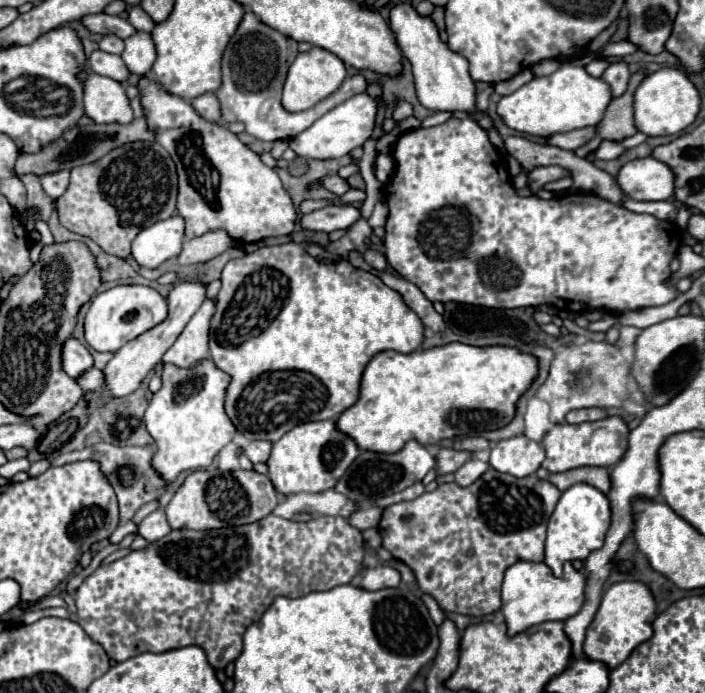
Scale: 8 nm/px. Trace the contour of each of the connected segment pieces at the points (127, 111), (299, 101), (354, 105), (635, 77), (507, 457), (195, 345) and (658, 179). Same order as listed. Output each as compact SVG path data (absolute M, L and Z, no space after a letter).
M88 68L80 72L80 80L84 82L86 116L90 116L98 124L132 122L132 106L120 82L108 76L98 76Z
M312 46L308 52L300 52L296 56L296 60L292 62L290 70L288 70L288 78L284 82L284 96L282 96L282 104L284 108L288 108L288 112L302 112L312 108L314 104L318 104L320 100L328 98L332 92L336 92L340 88L340 84L346 78L346 66L344 62L318 46Z
M356 94L348 98L346 102L338 104L330 112L326 112L322 118L318 118L308 130L300 132L296 138L290 140L290 148L298 156L310 156L316 160L328 160L328 158L342 158L356 146L362 146L374 130L376 124L376 112L378 112L378 102L364 94Z
M638 70L636 74L632 74L628 90L620 98L612 98L612 102L606 108L604 120L598 124L598 134L588 144L584 144L576 150L578 156L588 156L590 152L594 152L598 148L600 140L624 140L638 132L634 126L632 104L634 104L634 92L646 76L648 76L646 70Z
M526 436L500 440L490 452L490 466L498 472L524 478L534 474L544 460L544 448Z
M208 298L200 306L200 310L192 316L184 332L178 336L178 340L162 356L162 362L170 362L180 368L190 368L192 364L196 364L196 360L208 358L210 356L208 330L210 330L210 318L214 312L216 312L216 300Z
M652 156L624 164L616 182L632 200L670 200L674 192L672 170Z

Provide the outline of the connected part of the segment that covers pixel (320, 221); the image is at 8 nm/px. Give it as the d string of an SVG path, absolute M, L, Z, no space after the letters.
M324 206L316 212L304 214L300 218L300 226L306 230L322 230L322 232L334 232L338 228L350 228L360 218L360 212L350 206Z

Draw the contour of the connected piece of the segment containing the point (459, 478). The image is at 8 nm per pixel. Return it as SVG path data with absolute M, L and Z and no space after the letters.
M472 458L472 460L464 462L464 464L454 472L456 484L458 484L458 486L470 486L470 484L476 482L486 470L488 470L488 464L486 464L486 462Z

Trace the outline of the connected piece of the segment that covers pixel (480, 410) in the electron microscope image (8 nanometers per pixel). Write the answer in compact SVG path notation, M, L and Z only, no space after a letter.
M450 342L450 344L444 344L444 346L434 346L434 348L428 348L428 350L416 350L416 352L410 352L410 354L400 354L400 352L394 352L394 350L386 350L386 352L380 352L376 354L366 370L364 370L364 376L362 376L362 388L360 388L360 400L350 406L348 410L344 410L338 418L338 428L352 436L356 440L356 444L362 448L362 450L372 450L372 452L384 452L384 454L392 454L392 452L398 452L408 440L416 440L424 446L430 446L430 444L436 444L444 438L460 438L462 434L464 436L474 436L474 434L484 434L484 432L490 432L490 430L498 430L502 426L506 426L514 414L516 414L516 402L520 400L520 396L530 388L530 384L536 380L538 376L538 358L528 354L528 352L520 352L518 348L514 346L470 346L470 344L462 344L462 342Z

